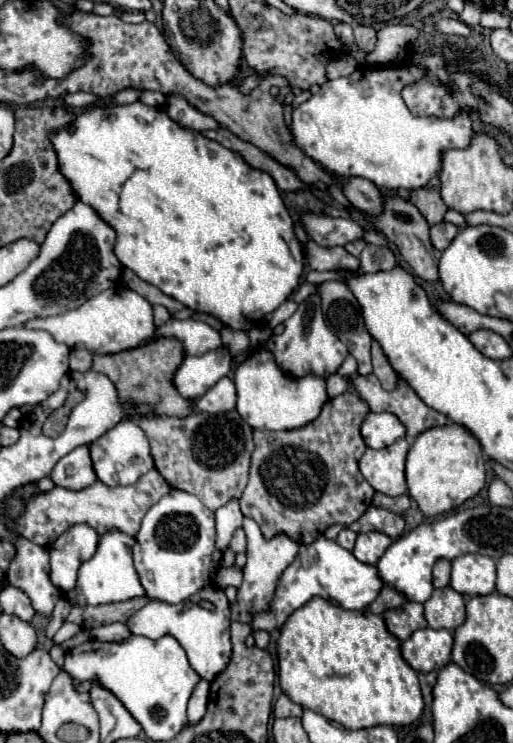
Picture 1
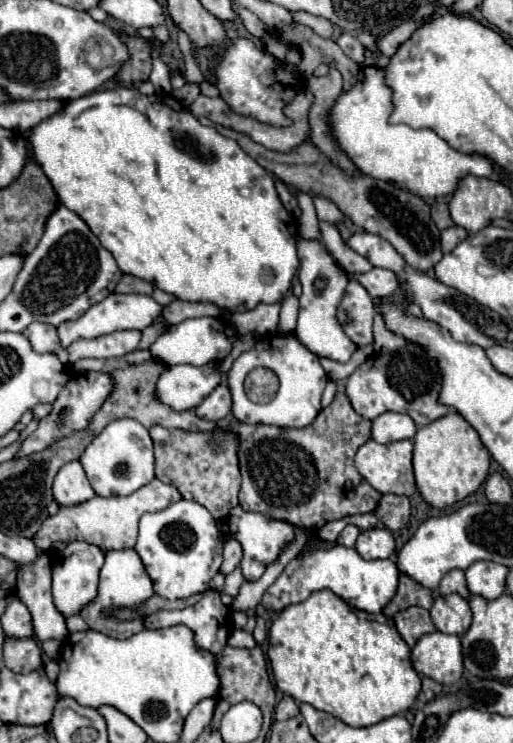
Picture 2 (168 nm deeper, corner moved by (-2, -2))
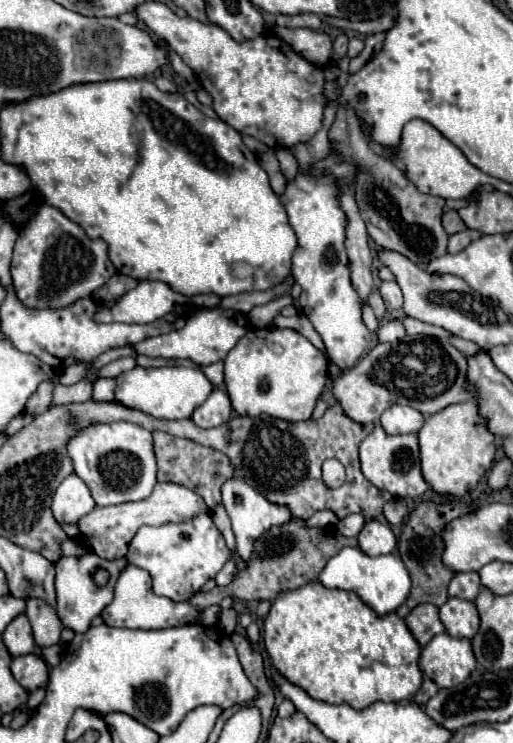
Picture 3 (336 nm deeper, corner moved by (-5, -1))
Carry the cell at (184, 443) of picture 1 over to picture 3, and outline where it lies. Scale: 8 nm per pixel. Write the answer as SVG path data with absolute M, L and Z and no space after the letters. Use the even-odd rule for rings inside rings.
M154 431L154 453L156 453L156 463L158 463L158 481L170 481L170 483L178 483L192 489L206 501L210 509L216 503L220 503L220 485L228 477L234 477L234 469L228 457L224 457L224 453L198 445L190 439L178 439L168 433Z

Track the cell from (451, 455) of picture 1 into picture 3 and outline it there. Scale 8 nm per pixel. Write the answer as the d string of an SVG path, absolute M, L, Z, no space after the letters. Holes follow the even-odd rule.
M476 401L448 405L448 409L430 415L418 431L418 437L422 473L436 493L450 493L460 497L474 489L482 475L492 467L496 437L480 415Z

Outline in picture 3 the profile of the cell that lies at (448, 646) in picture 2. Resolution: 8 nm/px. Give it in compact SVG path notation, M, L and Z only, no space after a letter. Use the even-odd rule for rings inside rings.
M448 633L436 635L420 657L420 669L438 687L454 687L470 677L476 669L476 659L468 639L456 639Z

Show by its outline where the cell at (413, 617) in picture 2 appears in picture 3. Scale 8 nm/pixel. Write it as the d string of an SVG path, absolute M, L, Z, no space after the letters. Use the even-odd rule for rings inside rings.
M422 603L412 609L412 613L406 617L406 625L420 643L420 647L424 647L434 635L444 633L446 629L438 617L438 607L432 603Z

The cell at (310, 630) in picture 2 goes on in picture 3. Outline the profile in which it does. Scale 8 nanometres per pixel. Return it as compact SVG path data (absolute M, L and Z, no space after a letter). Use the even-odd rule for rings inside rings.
M320 581L278 593L264 621L264 645L278 673L302 687L312 699L334 705L348 703L354 709L364 709L376 701L404 701L412 699L422 683L422 671L418 667L422 649L404 619L396 613L378 615L354 591L326 589Z

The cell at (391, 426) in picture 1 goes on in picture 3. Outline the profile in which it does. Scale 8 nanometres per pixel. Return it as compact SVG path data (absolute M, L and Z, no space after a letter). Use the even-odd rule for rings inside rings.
M392 405L388 407L382 417L380 423L384 427L386 433L414 433L422 427L424 423L424 415L408 405Z

